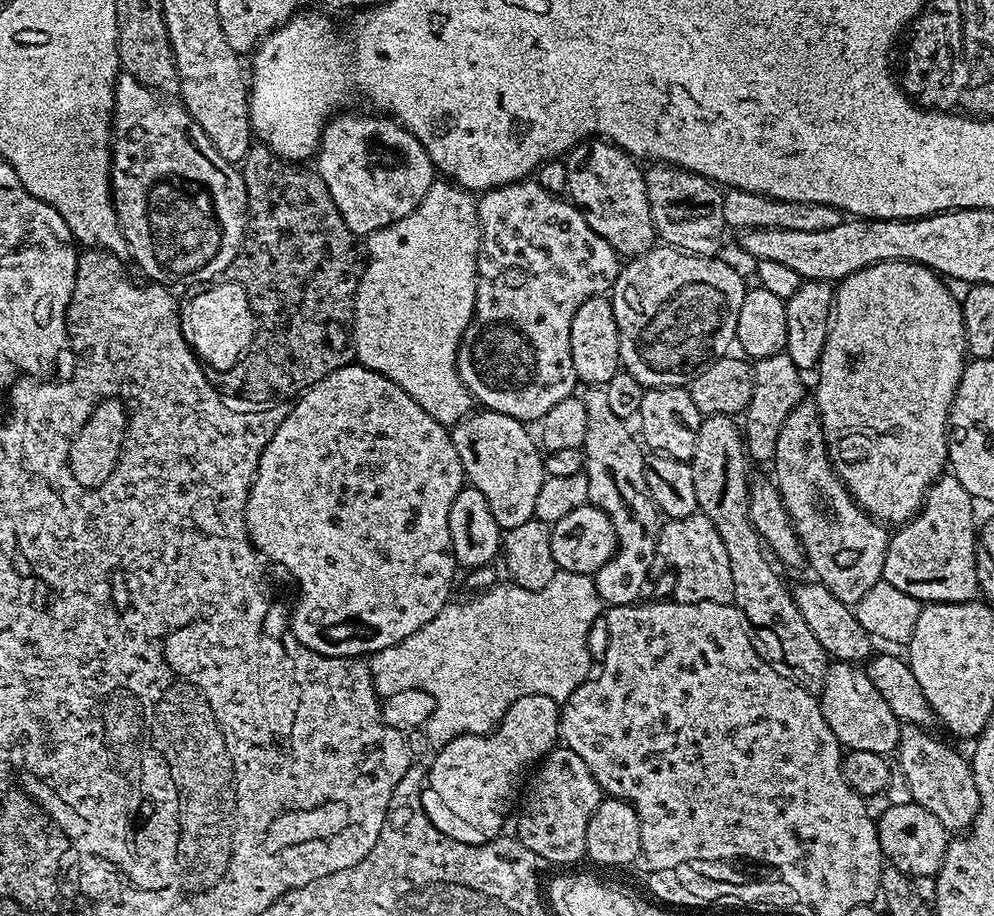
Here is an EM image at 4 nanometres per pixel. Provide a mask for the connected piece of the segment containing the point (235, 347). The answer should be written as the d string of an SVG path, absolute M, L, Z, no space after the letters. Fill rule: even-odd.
M233 280L219 281L201 289L188 305L181 307L180 329L188 347L218 372L228 371L241 359L256 333L256 320L246 290Z

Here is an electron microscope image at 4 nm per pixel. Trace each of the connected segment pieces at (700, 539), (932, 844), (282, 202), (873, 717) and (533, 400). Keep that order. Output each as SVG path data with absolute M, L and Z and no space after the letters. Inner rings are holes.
M695 514L677 520L668 520L660 529L658 556L661 561L664 559L676 571L676 585L672 588L673 594L676 595L673 596L675 603L732 603L734 581L730 579L730 558L710 518Z
M888 804L885 812L876 820L876 837L885 861L891 867L902 870L913 878L935 876L942 866L948 849L950 833L947 828L920 804Z
M256 142L246 154L242 175L248 210L244 241L240 244L248 262L256 264L258 276L268 276L268 310L274 310L274 324L282 324L284 360L274 360L274 376L260 376L260 398L272 398L272 404L283 404L326 378L334 370L353 363L352 311L356 309L356 291L364 273L366 252L361 237L346 226L326 182L319 172L300 162L284 160L265 144Z
M832 662L826 670L824 688L818 694L826 726L834 730L834 738L848 750L871 750L888 756L895 753L900 737L900 719L886 706L878 686L870 682L867 671L852 662Z
M536 178L516 180L506 186L491 188L476 200L476 209L480 219L480 249L476 259L476 315L474 320L477 325L480 323L480 336L476 336L475 327L472 326L469 326L464 332L464 339L461 340L460 348L456 352L456 369L460 375L460 381L468 387L468 392L477 405L483 406L489 412L506 414L515 420L538 422L546 414L546 410L550 410L550 406L554 406L554 402L573 395L575 388L572 387L577 387L578 381L570 358L570 322L574 322L574 314L578 314L578 306L582 306L582 302L595 296L611 293L620 273L622 260L616 255L610 242L606 242L606 238L594 234L594 230L590 230L590 226L586 226L586 218L582 218L582 214L577 210L575 204L559 195L547 192Z

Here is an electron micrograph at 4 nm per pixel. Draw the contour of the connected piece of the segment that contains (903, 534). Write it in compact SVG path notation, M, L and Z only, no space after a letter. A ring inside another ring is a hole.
M941 476L929 490L920 514L891 533L883 580L902 590L902 594L929 604L961 604L977 599L978 574L974 574L974 562L978 519L972 504L974 498L956 476Z

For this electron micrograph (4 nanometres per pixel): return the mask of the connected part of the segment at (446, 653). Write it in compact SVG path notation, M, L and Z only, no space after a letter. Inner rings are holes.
M558 570L542 590L522 590L511 582L497 582L477 596L480 597L469 604L453 599L422 630L414 630L410 638L402 638L402 642L386 646L386 650L373 652L368 660L377 696L399 694L401 690L426 690L434 698L436 709L423 730L436 750L459 736L493 732L518 698L545 696L557 702L566 701L594 672L588 639L592 627L601 619L602 601L592 576Z

